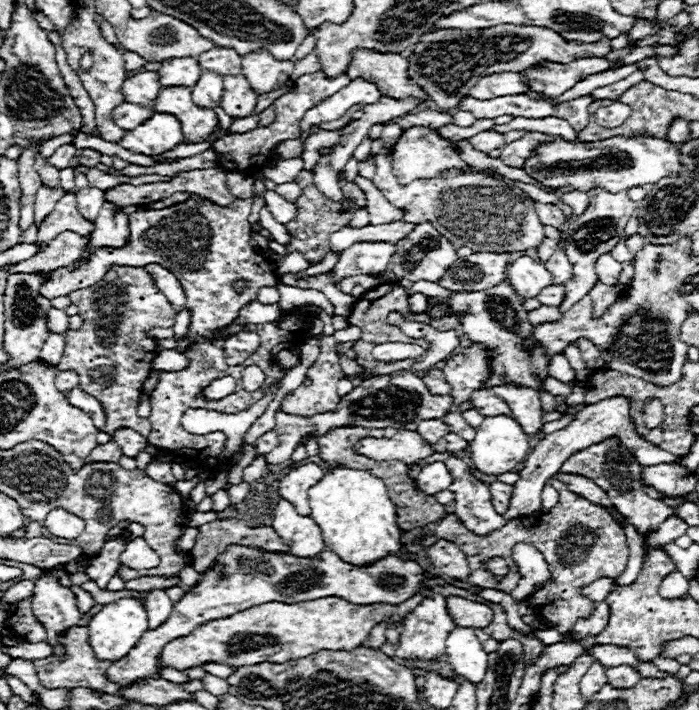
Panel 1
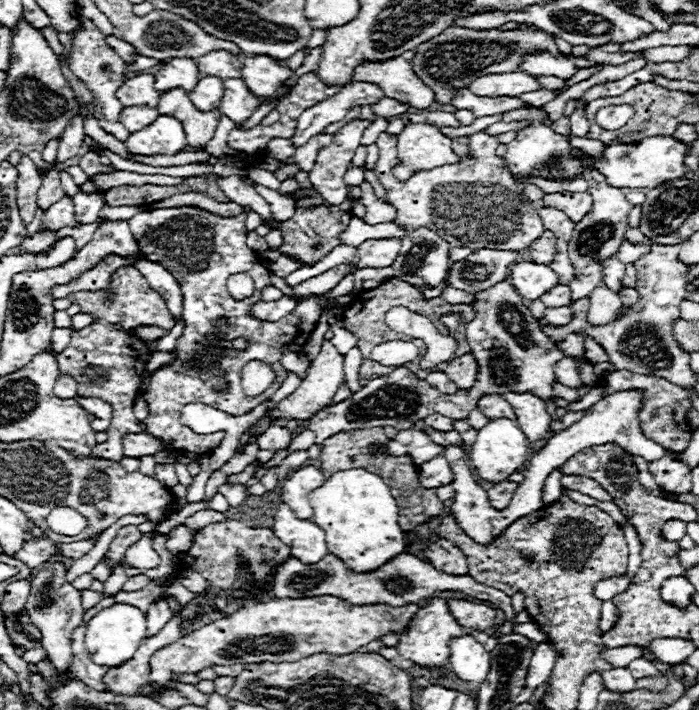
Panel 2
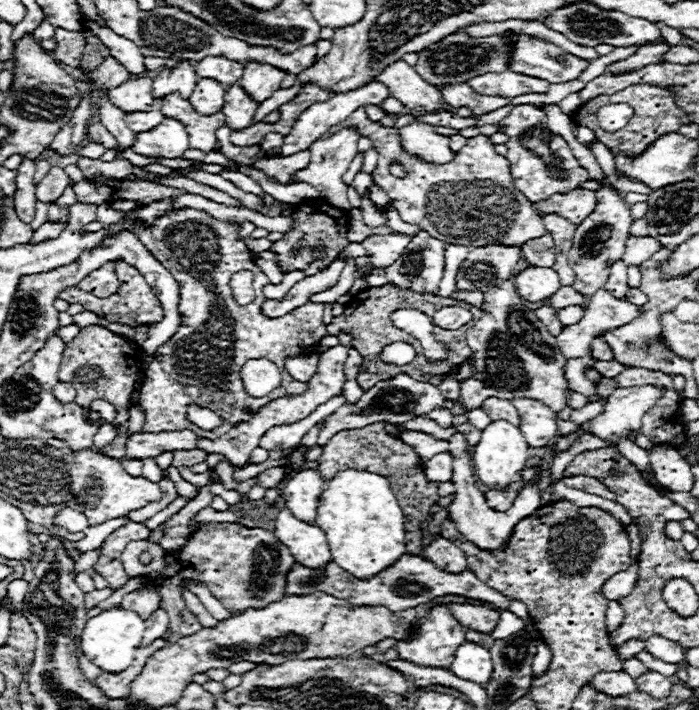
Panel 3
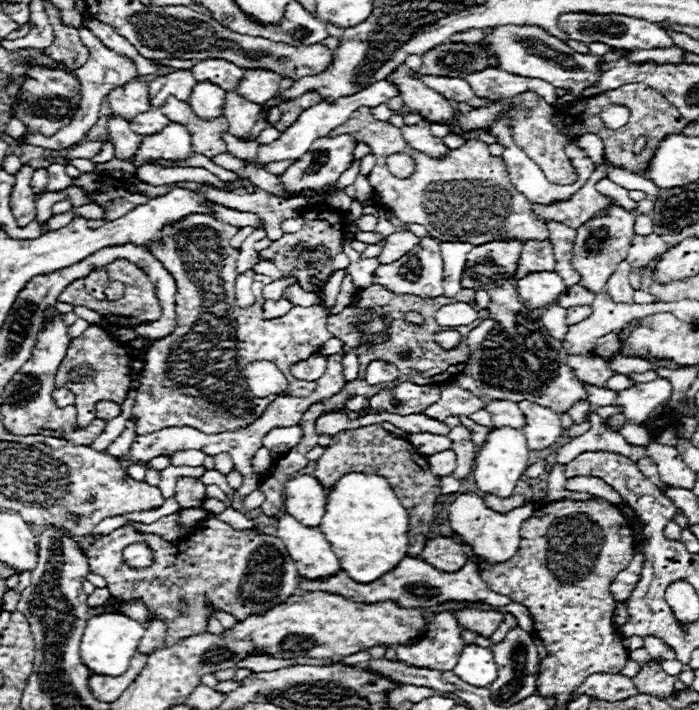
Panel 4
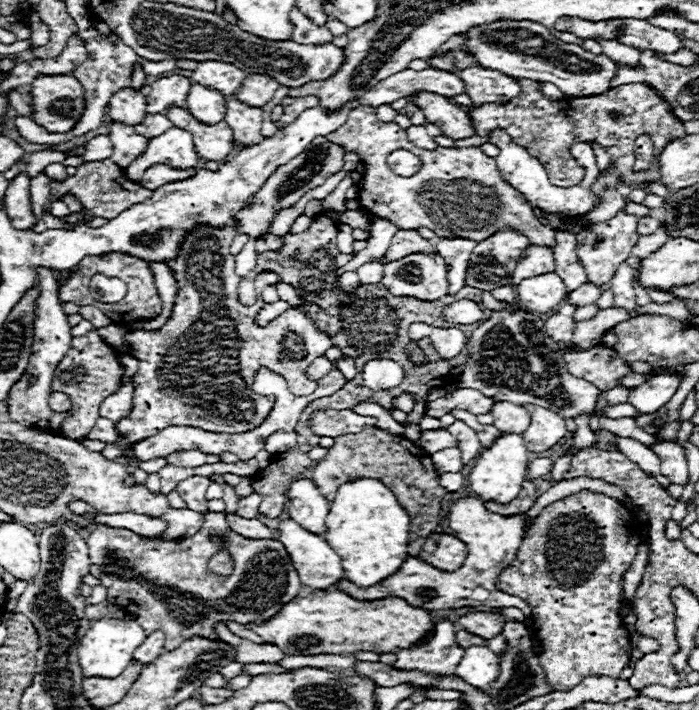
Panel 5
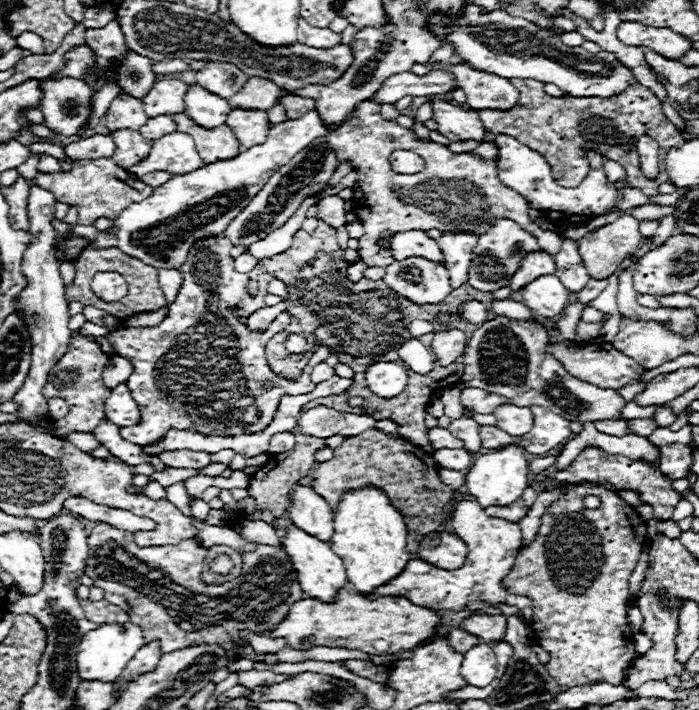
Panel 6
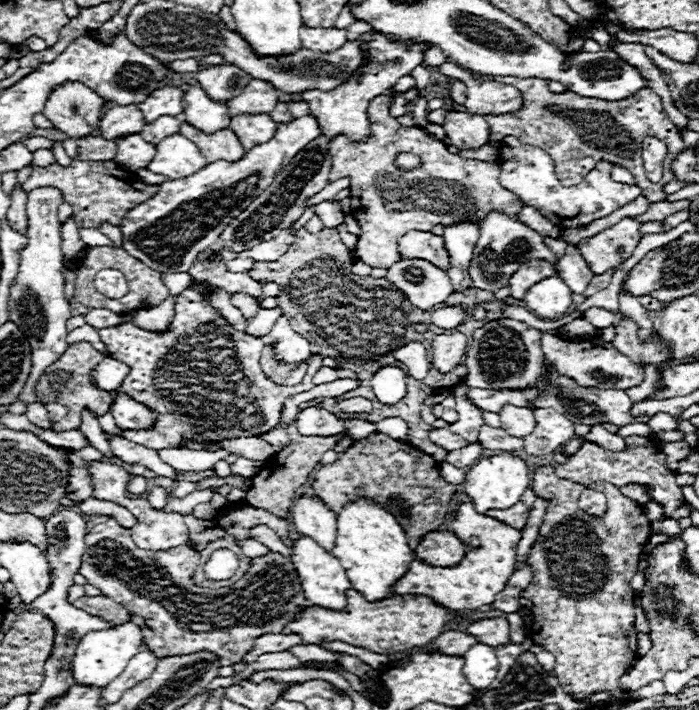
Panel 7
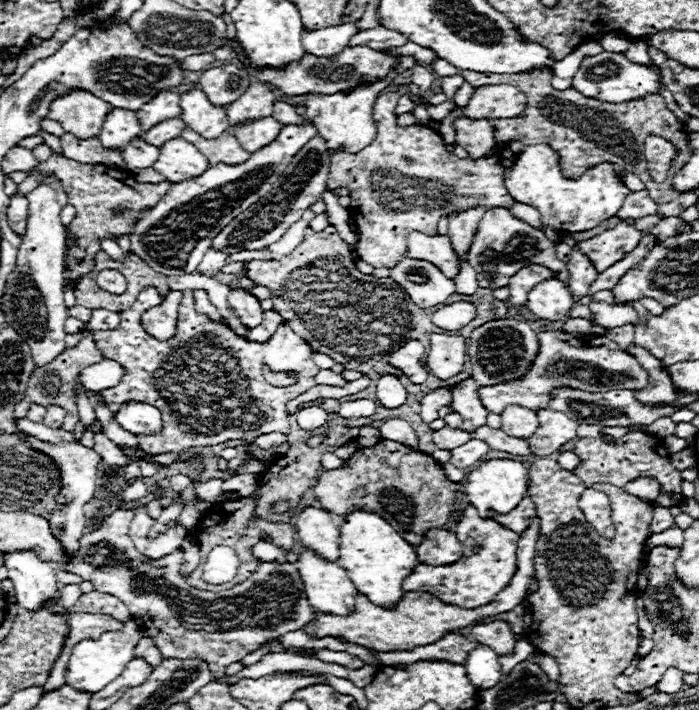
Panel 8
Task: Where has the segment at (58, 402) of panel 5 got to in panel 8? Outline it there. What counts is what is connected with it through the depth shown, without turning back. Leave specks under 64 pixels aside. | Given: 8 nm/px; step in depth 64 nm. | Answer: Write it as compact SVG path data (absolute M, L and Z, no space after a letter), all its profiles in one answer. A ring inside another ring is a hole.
M48 406L48 412L46 412L46 418L44 418L44 424L50 426L50 428L60 428L64 416L66 416L66 410L64 410L64 408L60 408L60 406Z

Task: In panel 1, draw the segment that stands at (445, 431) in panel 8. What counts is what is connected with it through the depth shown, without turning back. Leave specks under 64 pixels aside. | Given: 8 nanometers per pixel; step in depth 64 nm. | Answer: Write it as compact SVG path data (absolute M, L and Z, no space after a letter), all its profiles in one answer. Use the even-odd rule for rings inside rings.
M398 430L394 438L364 438L356 444L356 452L372 460L402 460L408 464L434 454L432 446L412 430Z

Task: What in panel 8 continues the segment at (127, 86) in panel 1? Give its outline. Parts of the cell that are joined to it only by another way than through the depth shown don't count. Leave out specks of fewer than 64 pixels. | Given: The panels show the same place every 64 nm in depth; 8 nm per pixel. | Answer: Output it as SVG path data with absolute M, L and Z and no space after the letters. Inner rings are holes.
M114 108L102 126L102 134L98 136L102 146L108 150L124 150L124 146L130 144L130 140L138 138L140 124L136 120L136 112Z

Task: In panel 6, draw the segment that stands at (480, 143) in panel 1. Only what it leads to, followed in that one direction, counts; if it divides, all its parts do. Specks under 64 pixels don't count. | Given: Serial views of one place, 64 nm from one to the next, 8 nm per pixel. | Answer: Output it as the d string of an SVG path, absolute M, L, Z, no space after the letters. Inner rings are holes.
M362 102L354 118L338 130L332 130L326 140L334 150L338 164L350 162L356 172L356 182L352 186L352 212L364 226L364 236L358 240L358 256L368 266L386 268L390 262L394 262L390 248L378 248L378 240L382 236L392 238L398 232L414 228L438 228L442 232L468 230L474 234L484 234L494 218L510 218L518 222L524 230L538 238L538 244L548 254L558 254L562 248L562 238L534 224L528 218L528 202L498 180L494 160L482 160L468 152L454 154L444 144L422 142L410 128L402 128L396 124L396 120L384 120L378 102ZM396 150L412 150L422 156L426 162L424 170L418 174L396 174L388 160Z

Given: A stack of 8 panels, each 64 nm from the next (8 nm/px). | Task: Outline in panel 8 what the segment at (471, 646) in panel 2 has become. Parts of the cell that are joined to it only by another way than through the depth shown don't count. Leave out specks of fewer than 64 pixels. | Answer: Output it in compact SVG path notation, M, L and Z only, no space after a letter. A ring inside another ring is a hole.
M488 646L474 648L468 654L464 666L466 666L470 682L474 682L474 686L478 686L478 690L494 688L504 678L502 666L498 662L498 654Z

